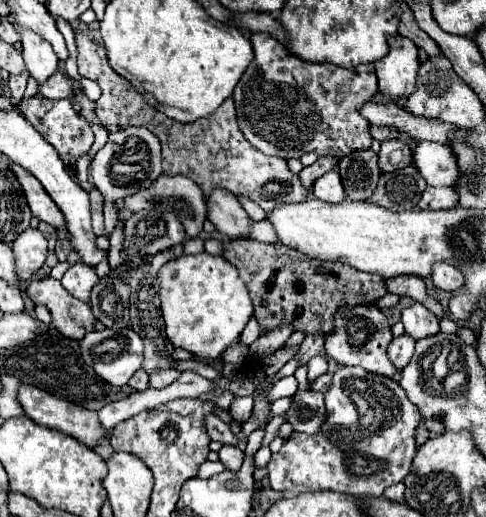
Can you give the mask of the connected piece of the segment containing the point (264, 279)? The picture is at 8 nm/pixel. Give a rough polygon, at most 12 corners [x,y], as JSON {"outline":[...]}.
{"outline":[[252,238],[224,244],[262,332],[330,334],[380,274]]}

